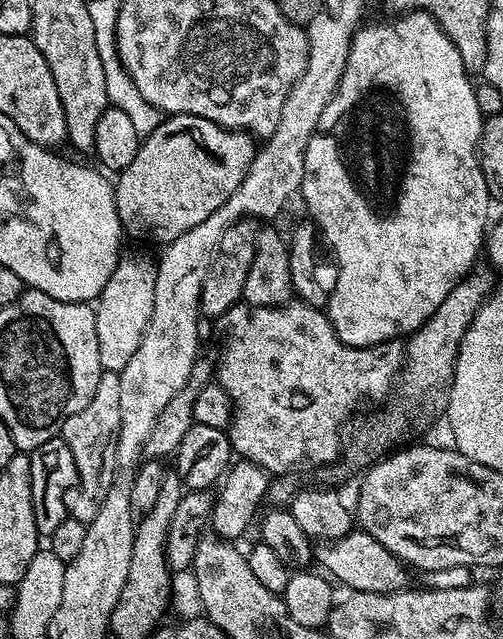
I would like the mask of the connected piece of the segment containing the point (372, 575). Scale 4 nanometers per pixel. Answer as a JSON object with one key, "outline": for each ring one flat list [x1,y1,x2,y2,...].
{"outline":[[352,529,348,535,340,539,320,542,314,548,313,559,316,564,320,563,324,567,322,570,336,584,337,582,344,583,351,591,385,593,386,591,401,591,408,586,408,568,399,562,396,555,389,553,389,549,381,545,381,541,369,537,369,533,365,533,362,529]]}

